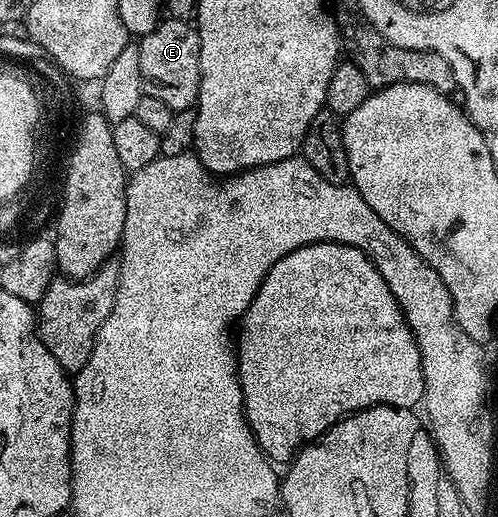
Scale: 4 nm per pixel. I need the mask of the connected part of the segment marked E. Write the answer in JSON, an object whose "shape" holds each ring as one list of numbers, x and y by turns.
{"shape":[[162,18,155,30,140,36,137,48,145,94,171,105,175,113,192,108,197,101,201,80,199,33,196,26,183,19]]}

